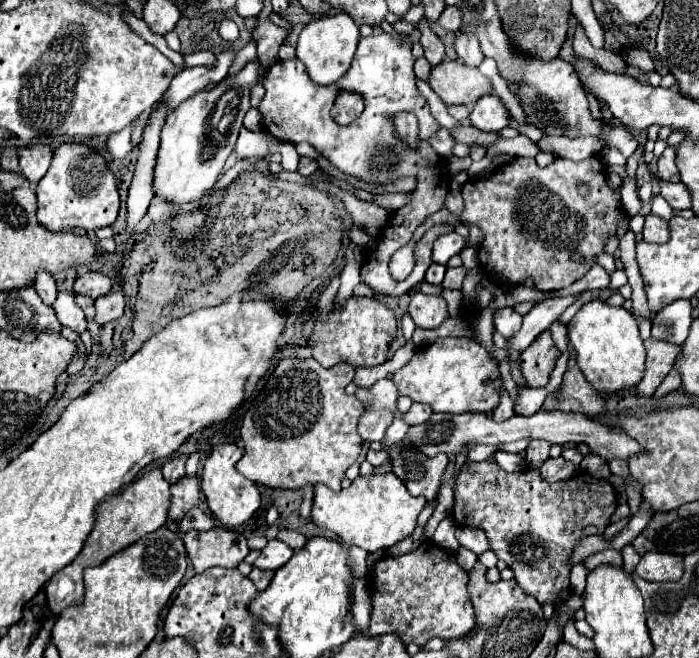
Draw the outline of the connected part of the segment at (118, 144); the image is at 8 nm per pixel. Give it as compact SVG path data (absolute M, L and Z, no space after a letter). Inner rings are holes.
M132 123L128 129L124 129L124 131L108 137L108 141L106 141L106 151L108 151L112 157L120 159L120 157L126 157L126 155L130 153L130 149L132 149L132 145L130 145L132 129L134 129L134 123Z

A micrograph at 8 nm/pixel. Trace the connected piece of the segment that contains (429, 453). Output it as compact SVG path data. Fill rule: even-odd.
M540 409L536 415L529 417L513 415L502 423L492 421L492 417L488 417L488 415L472 415L472 413L450 415L450 421L446 421L446 415L434 413L432 419L428 419L428 423L414 425L408 429L406 445L418 449L426 457L434 457L438 453L458 455L464 447L472 447L478 443L500 445L500 443L509 443L526 438L552 439L552 443L558 443L558 445L562 445L566 441L574 441L576 445L586 443L590 447L590 451L600 455L606 463L612 459L628 461L632 455L644 451L640 447L640 443L636 443L632 437L624 435L624 431L620 431L618 427L610 427L606 423L592 421L580 413L562 413L562 411L544 411L544 409Z

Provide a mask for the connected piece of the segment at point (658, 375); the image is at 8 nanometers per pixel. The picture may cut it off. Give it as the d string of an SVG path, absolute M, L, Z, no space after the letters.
M654 337L644 341L646 351L648 351L648 359L646 359L646 375L644 379L638 383L636 387L636 395L648 399L654 395L654 391L658 389L658 385L664 381L664 377L670 373L674 359L680 351L678 345L666 343L666 341L658 341Z

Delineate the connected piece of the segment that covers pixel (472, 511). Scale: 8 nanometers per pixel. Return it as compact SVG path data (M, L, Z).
M482 461L462 467L456 481L452 517L458 525L484 529L490 539L492 551L514 571L518 585L544 605L556 603L560 591L566 591L570 587L572 567L568 567L568 555L572 555L572 547L580 539L584 539L584 535L602 535L610 525L610 517L614 515L616 507L618 503L614 487L608 481L596 479L588 473L578 473L568 481L548 483L540 477L538 469L526 469L524 473L506 473L496 461Z

